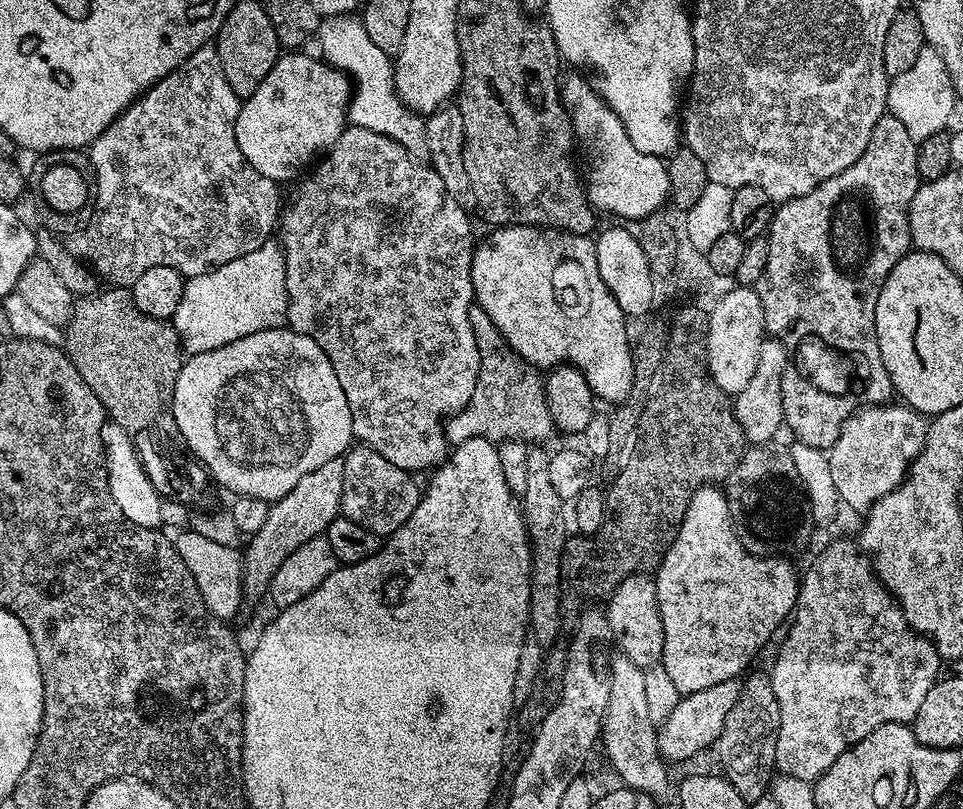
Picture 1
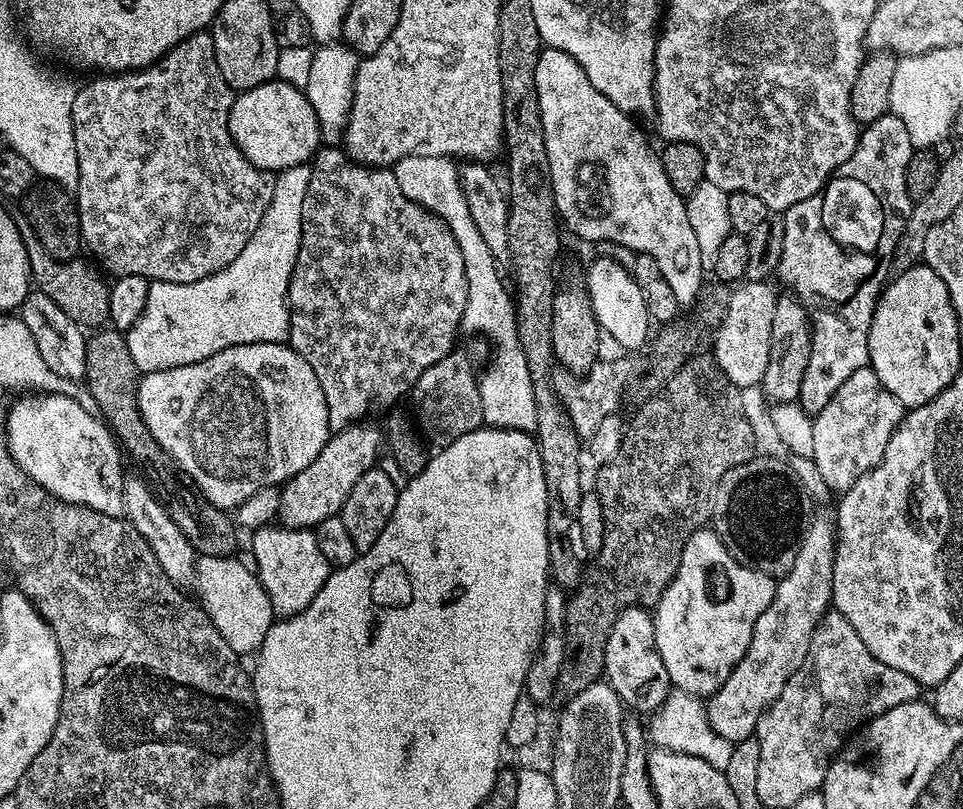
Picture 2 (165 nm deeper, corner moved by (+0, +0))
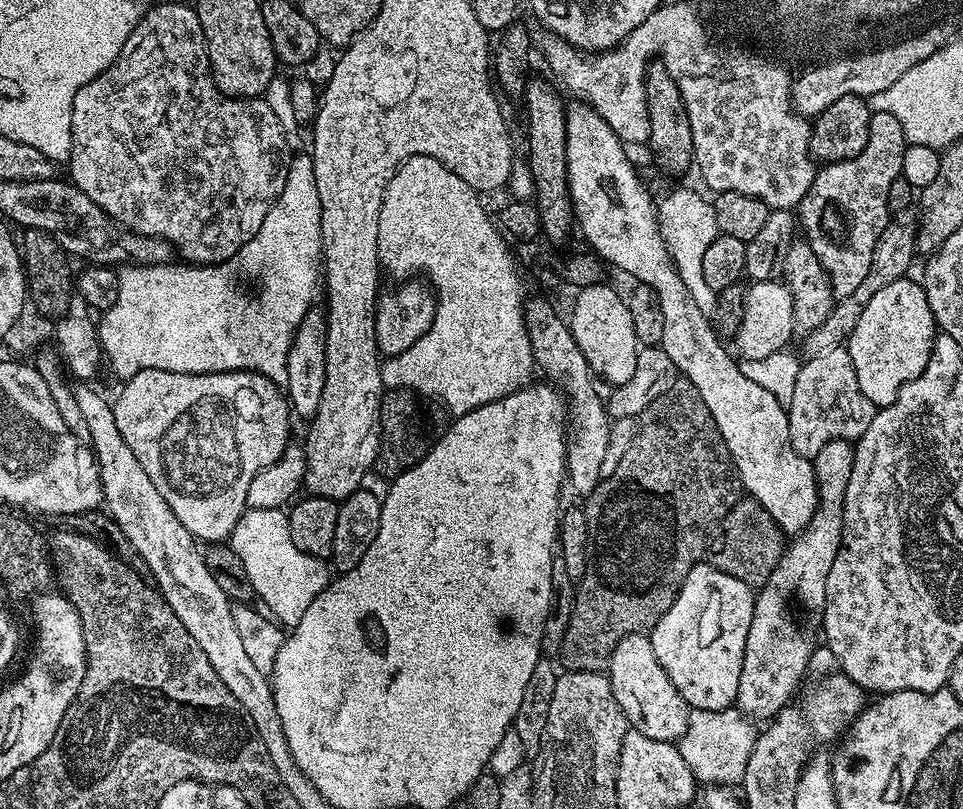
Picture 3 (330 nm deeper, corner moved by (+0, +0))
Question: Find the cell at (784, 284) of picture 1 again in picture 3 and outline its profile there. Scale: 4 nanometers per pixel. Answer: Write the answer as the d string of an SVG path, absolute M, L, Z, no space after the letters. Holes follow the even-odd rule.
M873 111L870 138L862 154L817 171L810 190L798 206L803 239L810 242L814 254L818 254L818 262L830 274L832 292L838 298L854 294L872 269L872 252L890 219L890 182L901 175L905 147L902 122L889 112Z

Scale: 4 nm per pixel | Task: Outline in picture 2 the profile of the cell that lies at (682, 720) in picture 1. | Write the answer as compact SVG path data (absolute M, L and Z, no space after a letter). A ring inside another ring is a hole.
M831 515L816 516L809 524L807 521L802 528L794 566L790 566L790 570L784 576L779 577L774 598L770 602L770 606L766 606L766 610L762 610L762 618L758 618L758 622L754 626L750 646L746 650L742 662L738 662L738 666L734 666L730 678L726 678L726 682L722 682L718 691L713 696L707 697L706 707L710 726L714 733L728 739L733 746L755 737L756 727L765 708L769 708L778 698L778 694L782 694L782 686L786 686L786 682L790 682L794 670L798 670L798 666L802 666L802 662L810 650L814 630L820 625L820 620L824 617L824 613L829 611L832 602L835 557L836 525L833 517Z

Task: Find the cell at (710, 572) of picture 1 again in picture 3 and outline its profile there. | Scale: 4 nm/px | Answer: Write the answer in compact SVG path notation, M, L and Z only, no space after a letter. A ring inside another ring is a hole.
M715 566L696 568L692 576L686 577L684 593L678 594L676 608L666 610L666 614L662 614L660 621L652 627L650 635L654 655L689 709L726 711L735 705L738 678L742 678L742 658L746 654L746 634L750 634L755 605L753 585L737 583L729 576L722 576Z

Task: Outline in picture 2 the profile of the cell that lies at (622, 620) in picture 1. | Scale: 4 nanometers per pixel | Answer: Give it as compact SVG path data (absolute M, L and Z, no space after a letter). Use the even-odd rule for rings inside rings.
M639 606L622 610L606 638L606 654L604 655L604 676L611 688L620 695L621 705L633 708L636 712L651 714L658 711L662 702L666 702L672 688L672 680L666 674L666 666L662 663L662 654L658 654L658 646L654 638L653 613L647 608Z

